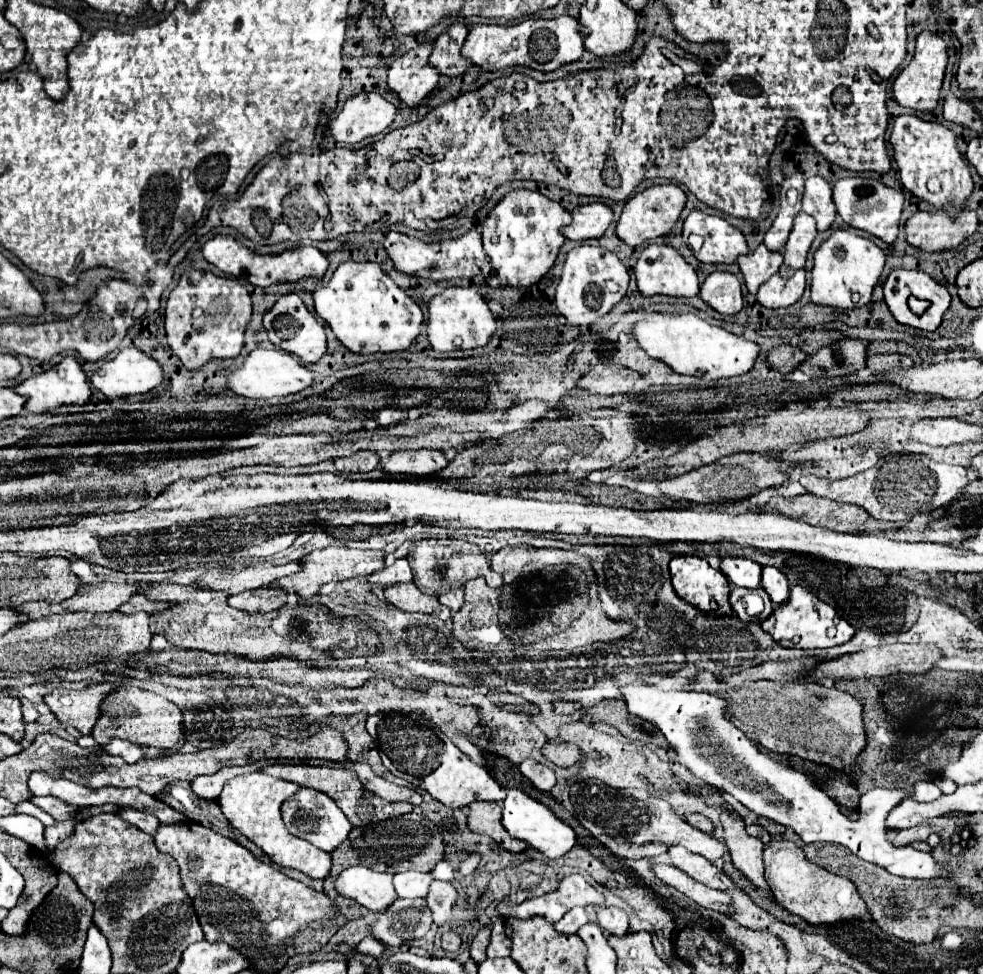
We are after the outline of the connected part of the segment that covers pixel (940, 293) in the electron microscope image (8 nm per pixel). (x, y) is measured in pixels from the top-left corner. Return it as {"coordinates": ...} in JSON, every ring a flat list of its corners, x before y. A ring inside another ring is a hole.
{"coordinates":[[893,268,883,284,883,292,885,292,885,302,891,310,891,314,895,316,897,322,901,324,909,324,913,328,921,328,921,330,935,330,939,324,941,324,941,318,943,318,943,312,949,308,949,302,951,302,951,296,947,292,947,288,943,284,939,284,937,280,933,280,929,274,921,272,921,270,907,270,907,268],[909,296,915,296,919,300,929,300,931,302,931,308,927,312,923,312,921,316,915,316,909,306,907,306,907,298]]}

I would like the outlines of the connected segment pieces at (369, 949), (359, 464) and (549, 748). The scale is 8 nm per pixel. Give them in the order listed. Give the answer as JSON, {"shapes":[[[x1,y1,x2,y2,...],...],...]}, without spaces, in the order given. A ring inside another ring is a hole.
{"shapes":[[[365,936,365,938,357,944,357,950,359,950,359,952,365,952,365,954,369,954,369,956,379,958,379,956,385,952,385,944,379,942,379,940,373,938,373,936]],[[359,450,351,456,335,458,333,462,339,472,371,472,379,466,379,454,371,450]],[[547,742,543,746,543,754,557,766,567,768,573,766,579,758,581,758,581,748,573,742,559,742,559,744,551,744]]]}

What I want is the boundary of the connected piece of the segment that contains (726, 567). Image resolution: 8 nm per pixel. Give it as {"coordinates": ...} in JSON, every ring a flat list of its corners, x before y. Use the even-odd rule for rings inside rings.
{"coordinates":[[741,556,721,558,721,572,727,576,731,584,737,584,743,588,755,588,759,586,759,580,761,580,761,566]]}

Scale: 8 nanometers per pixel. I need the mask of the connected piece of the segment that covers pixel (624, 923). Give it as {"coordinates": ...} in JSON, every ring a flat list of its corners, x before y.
{"coordinates":[[595,906,595,912,597,912,599,926,603,930,607,930,609,934,623,936,629,932,629,918,621,908,617,908,617,906]]}

